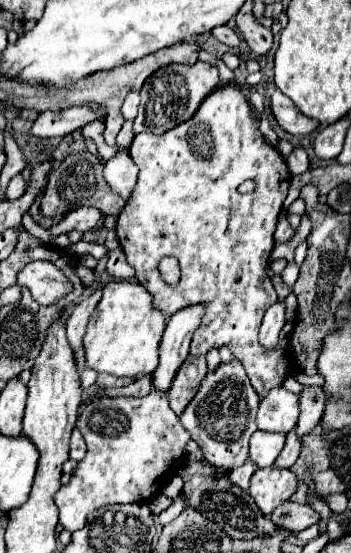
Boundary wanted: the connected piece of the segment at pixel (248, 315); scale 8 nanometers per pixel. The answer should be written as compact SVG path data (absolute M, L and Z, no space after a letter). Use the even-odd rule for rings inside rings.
M237 82L221 84L215 94L207 94L203 106L199 106L199 110L187 122L171 128L171 132L161 136L151 132L137 134L129 154L139 168L139 178L133 194L117 218L115 232L127 262L135 268L139 284L153 294L155 306L167 318L185 306L207 304L203 322L193 334L191 354L207 354L209 348L227 344L233 356L245 366L255 392L261 398L267 396L271 388L285 382L289 376L287 364L291 364L285 350L267 350L257 338L263 314L277 300L277 292L267 274L267 264L275 246L273 232L291 180L285 158L275 146L265 142L259 122L253 118L253 108L245 96L245 90ZM245 180L257 182L255 192L237 192L237 186ZM163 256L175 256L179 260L181 280L175 286L167 286L167 282L161 278L157 266Z

